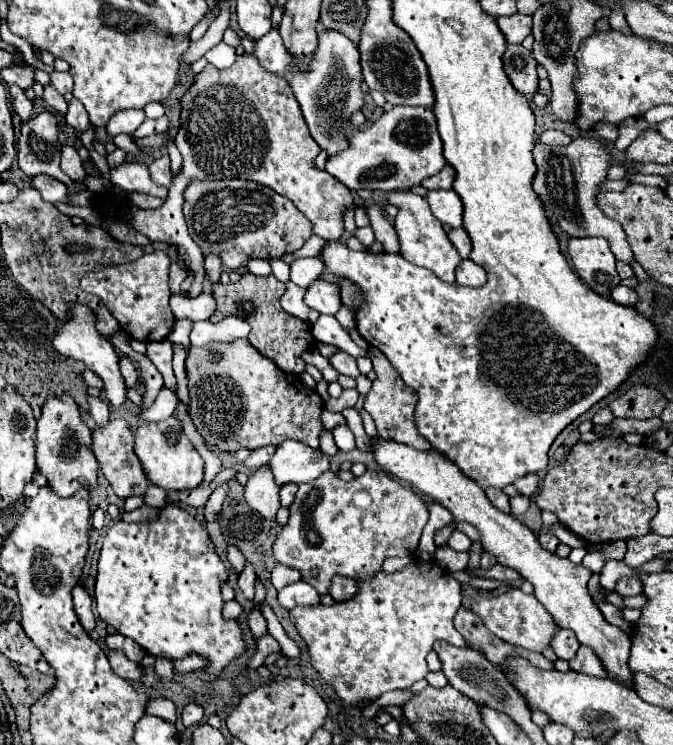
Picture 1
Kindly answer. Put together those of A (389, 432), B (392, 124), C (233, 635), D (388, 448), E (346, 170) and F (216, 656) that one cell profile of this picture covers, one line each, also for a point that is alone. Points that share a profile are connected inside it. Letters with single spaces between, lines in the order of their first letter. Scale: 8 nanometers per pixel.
A
B E
C F
D

